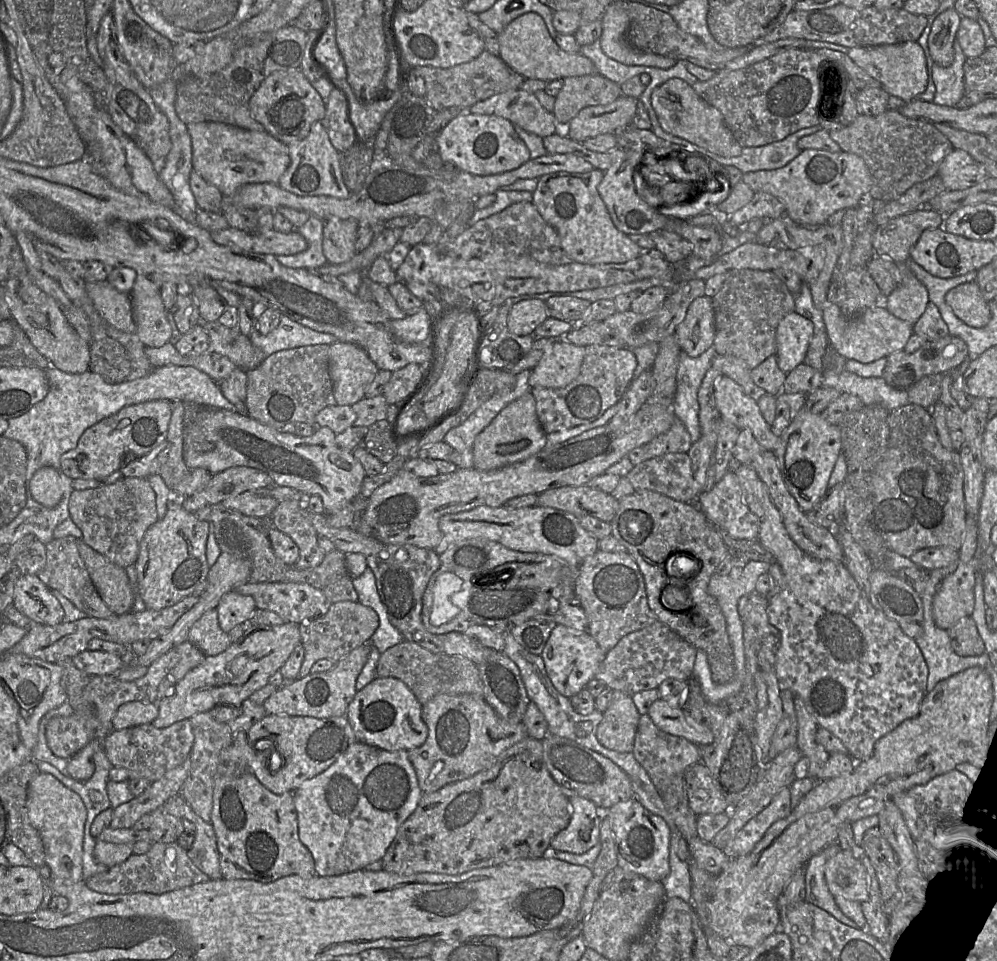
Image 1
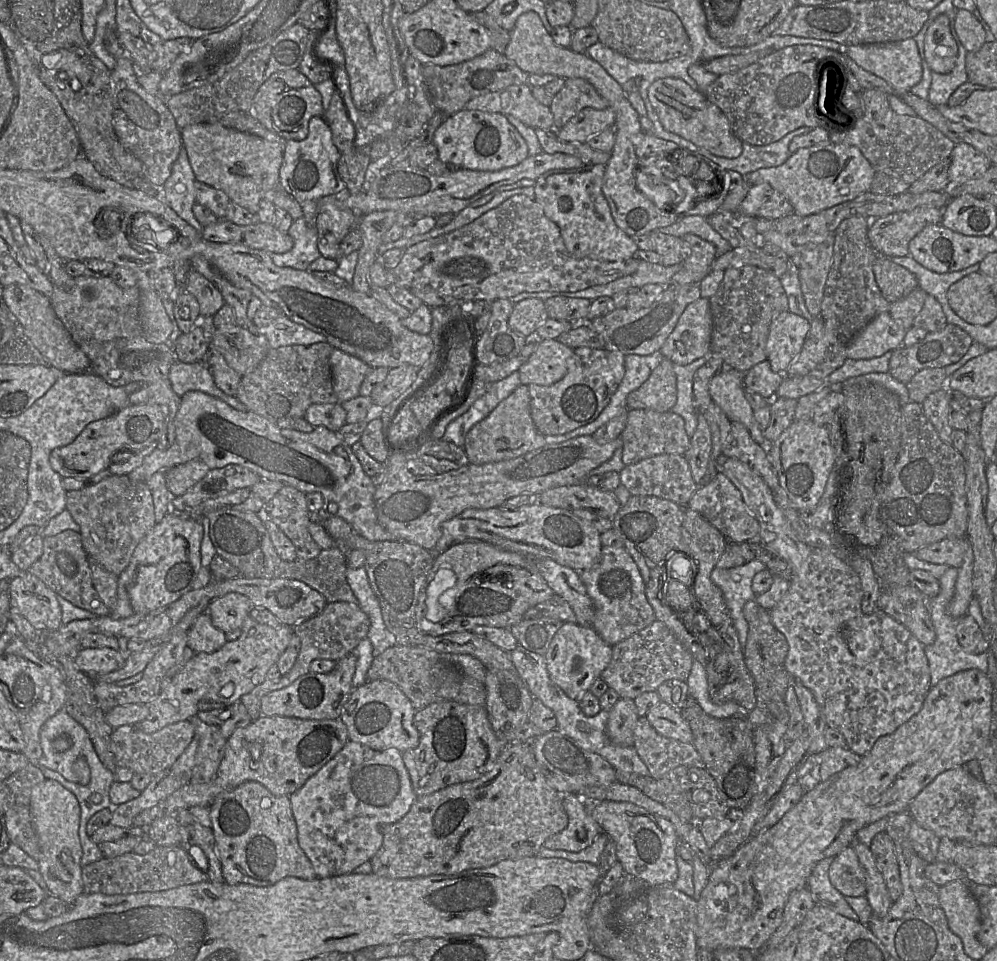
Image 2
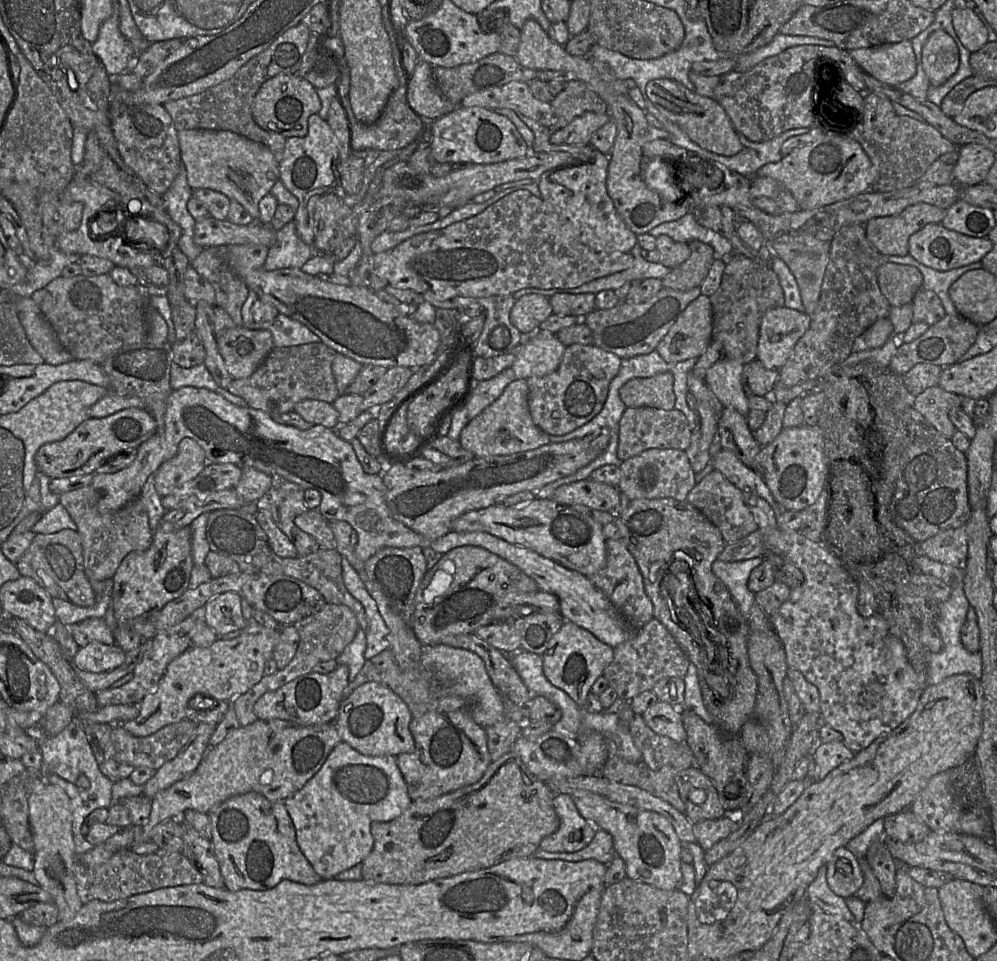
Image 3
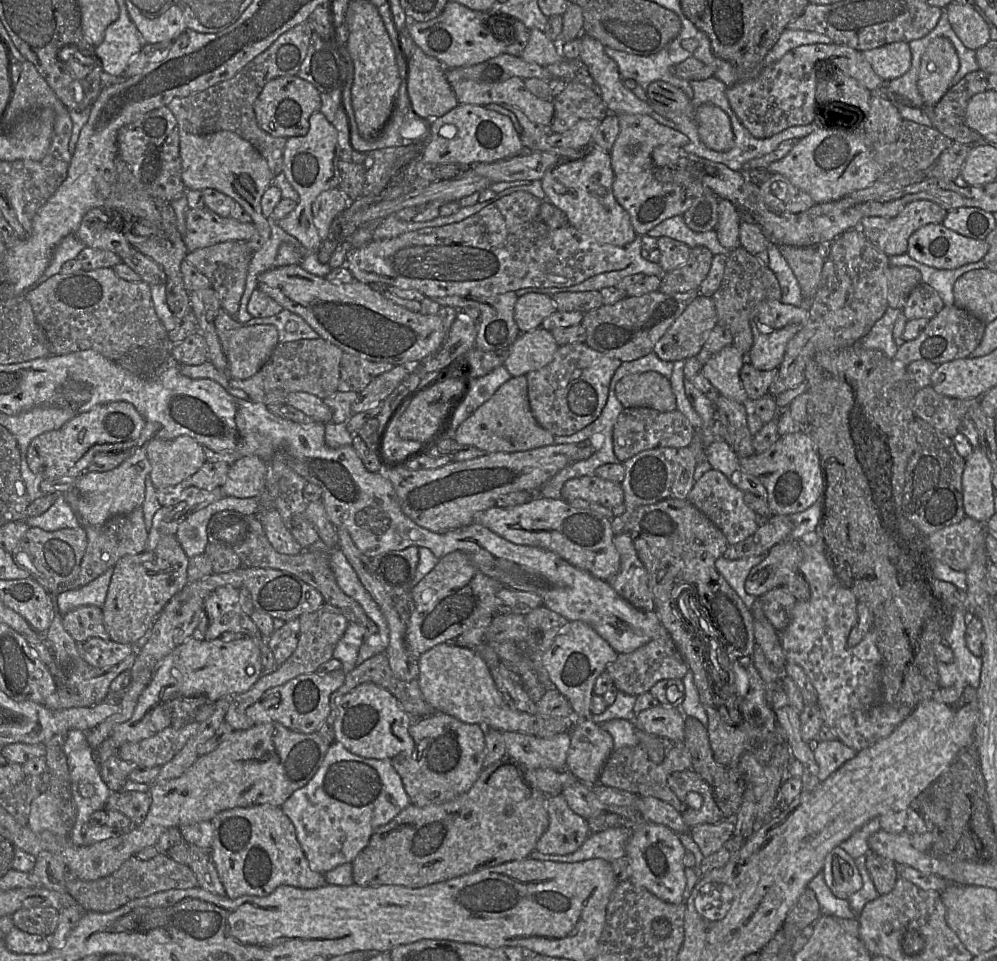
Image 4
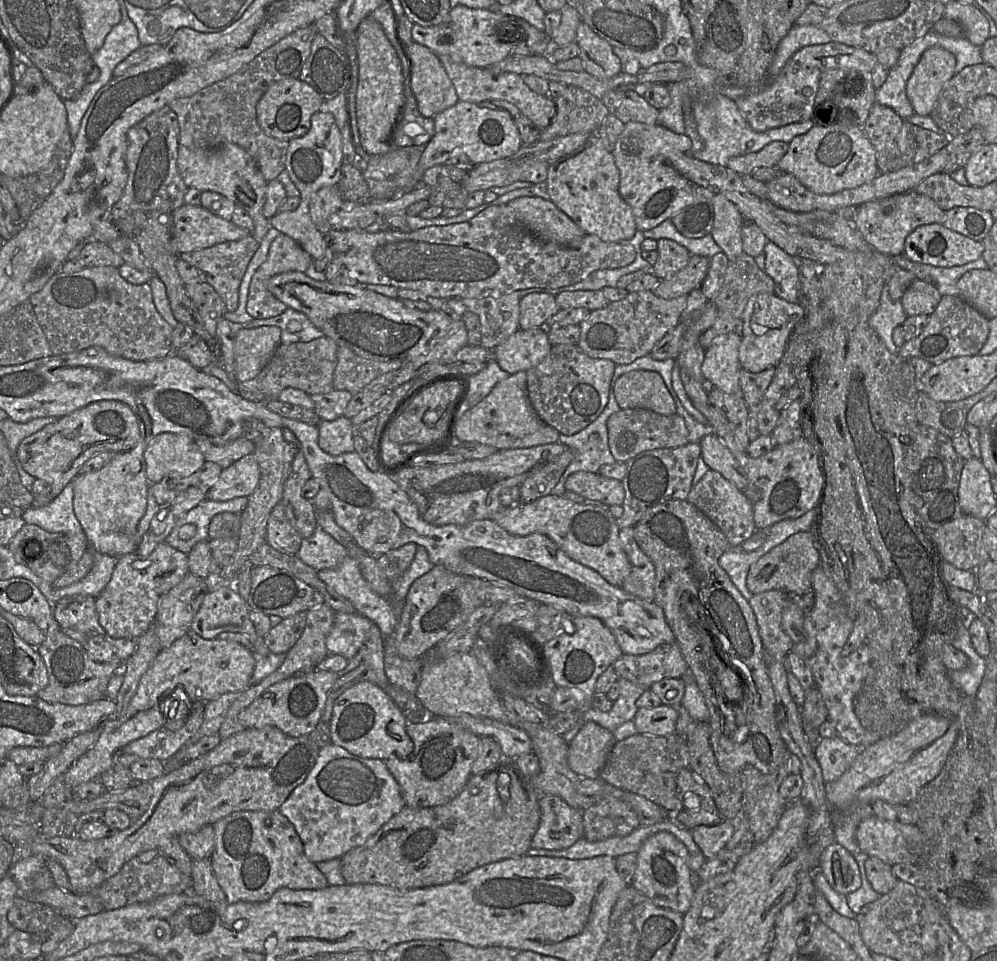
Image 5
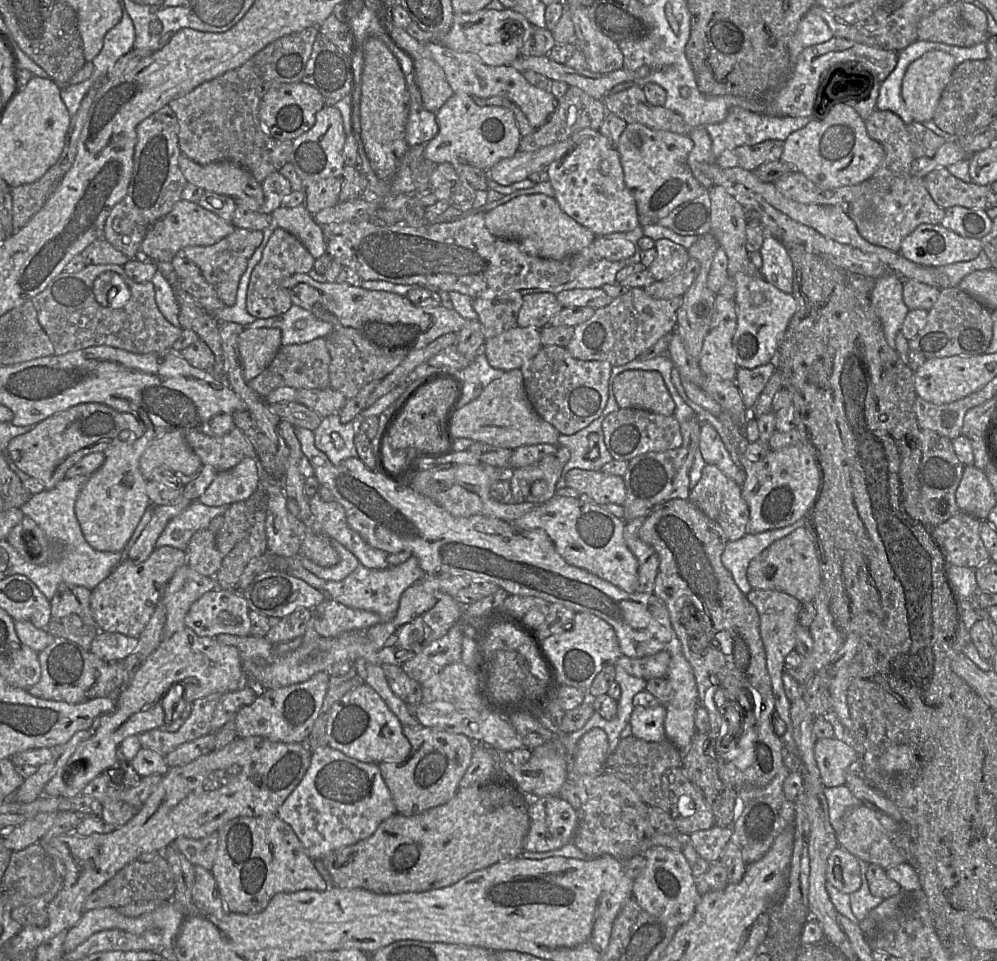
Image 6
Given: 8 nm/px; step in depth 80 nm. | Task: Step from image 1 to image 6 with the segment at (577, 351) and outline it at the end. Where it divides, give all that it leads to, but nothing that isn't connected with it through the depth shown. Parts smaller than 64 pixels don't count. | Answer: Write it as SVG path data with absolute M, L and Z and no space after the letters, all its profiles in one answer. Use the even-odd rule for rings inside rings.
M520 327L485 340L483 352L488 363L496 369L510 371L533 358L542 348L540 330L535 327Z

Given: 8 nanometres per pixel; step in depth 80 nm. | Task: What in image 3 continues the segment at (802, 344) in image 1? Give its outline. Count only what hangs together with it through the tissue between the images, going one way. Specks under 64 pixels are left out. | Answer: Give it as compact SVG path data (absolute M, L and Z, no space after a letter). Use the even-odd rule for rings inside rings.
M785 306L768 309L760 322L757 360L768 369L780 370L809 326L805 312Z

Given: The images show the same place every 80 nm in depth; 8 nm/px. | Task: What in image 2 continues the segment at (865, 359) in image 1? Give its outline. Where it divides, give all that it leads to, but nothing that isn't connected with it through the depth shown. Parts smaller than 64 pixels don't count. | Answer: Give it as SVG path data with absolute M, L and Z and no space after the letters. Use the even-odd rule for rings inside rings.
M882 312L847 344L847 358L870 359L894 351L903 344L906 332L889 312Z

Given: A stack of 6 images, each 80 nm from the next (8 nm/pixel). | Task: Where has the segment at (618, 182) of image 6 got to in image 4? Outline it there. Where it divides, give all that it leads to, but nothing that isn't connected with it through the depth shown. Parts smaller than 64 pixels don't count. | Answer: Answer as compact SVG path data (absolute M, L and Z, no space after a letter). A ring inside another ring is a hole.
M591 142L580 159L559 158L541 179L547 200L559 208L573 226L601 246L625 247L636 238L630 217L614 197L610 153Z

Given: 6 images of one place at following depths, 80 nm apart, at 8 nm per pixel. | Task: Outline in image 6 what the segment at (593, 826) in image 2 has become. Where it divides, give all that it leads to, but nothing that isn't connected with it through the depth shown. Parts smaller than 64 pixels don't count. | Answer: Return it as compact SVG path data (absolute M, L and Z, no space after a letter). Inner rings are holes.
M559 796L531 798L528 807L529 831L524 850L547 852L572 842L578 824L578 812Z

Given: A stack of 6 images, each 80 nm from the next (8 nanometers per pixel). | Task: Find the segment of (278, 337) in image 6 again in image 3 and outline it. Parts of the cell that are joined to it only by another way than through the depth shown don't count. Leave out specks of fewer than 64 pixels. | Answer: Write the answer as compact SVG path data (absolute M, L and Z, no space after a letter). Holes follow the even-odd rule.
M244 326L228 329L216 341L233 379L249 377L274 349L270 331L252 330Z

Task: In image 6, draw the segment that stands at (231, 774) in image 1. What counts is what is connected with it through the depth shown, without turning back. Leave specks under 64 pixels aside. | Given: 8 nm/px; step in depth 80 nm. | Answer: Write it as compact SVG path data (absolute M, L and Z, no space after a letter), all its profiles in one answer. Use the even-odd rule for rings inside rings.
M278 815L238 817L222 826L218 834L219 844L211 872L228 912L257 914L262 912L272 897L280 892L325 891L329 888L291 826Z

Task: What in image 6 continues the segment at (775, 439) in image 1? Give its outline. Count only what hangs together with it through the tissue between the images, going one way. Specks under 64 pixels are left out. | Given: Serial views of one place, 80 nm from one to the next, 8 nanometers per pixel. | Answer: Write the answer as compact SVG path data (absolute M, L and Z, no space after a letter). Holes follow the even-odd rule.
M730 320L708 331L698 358L704 375L735 380L738 370L732 346L735 330L736 320Z

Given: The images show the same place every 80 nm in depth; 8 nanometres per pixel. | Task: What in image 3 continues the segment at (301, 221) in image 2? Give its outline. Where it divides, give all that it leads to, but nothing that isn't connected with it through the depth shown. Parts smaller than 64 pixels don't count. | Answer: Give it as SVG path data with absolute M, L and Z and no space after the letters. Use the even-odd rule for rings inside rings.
M292 220L276 231L276 241L269 247L264 268L267 271L301 269L316 252L314 244L306 244L297 235L295 222Z

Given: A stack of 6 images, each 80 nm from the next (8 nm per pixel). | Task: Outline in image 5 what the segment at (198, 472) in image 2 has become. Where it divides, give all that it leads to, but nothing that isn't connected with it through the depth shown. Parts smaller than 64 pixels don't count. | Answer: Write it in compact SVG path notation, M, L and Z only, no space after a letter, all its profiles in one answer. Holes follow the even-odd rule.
M170 432L160 433L149 442L144 460L150 484L166 477L189 477L206 461L191 437Z

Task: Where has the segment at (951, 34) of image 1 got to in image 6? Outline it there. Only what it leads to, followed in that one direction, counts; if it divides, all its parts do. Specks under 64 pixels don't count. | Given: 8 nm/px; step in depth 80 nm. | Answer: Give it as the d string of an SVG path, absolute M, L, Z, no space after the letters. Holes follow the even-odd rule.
M940 50L928 51L909 65L901 95L915 122L924 123L933 119L955 67L955 58Z

